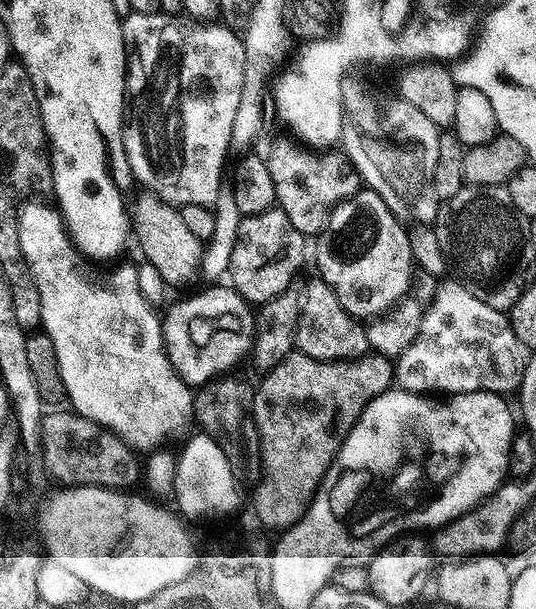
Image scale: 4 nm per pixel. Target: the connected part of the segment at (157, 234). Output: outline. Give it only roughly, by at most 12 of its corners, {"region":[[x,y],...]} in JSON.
{"region":[[142,190],[128,212],[144,260],[172,286],[197,271],[203,241],[175,205]]}

